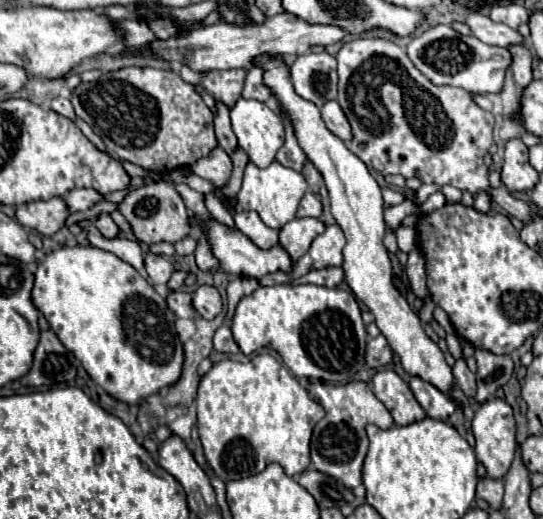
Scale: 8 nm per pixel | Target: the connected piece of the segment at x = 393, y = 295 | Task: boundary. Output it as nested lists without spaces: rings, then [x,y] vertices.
[[[261,55],[253,59],[253,65],[263,69],[263,81],[273,91],[273,97],[279,103],[281,111],[289,117],[289,123],[293,125],[299,147],[305,151],[307,159],[315,165],[315,169],[325,179],[325,187],[329,191],[331,215],[335,217],[337,225],[341,227],[347,239],[347,245],[343,249],[343,257],[345,257],[343,269],[345,269],[347,285],[353,289],[355,297],[369,307],[379,331],[385,335],[389,347],[399,357],[403,369],[409,375],[421,377],[423,381],[437,387],[441,393],[449,395],[449,391],[455,387],[455,377],[451,373],[451,367],[445,363],[445,357],[441,349],[437,347],[437,343],[433,343],[425,335],[419,323],[419,317],[413,313],[405,297],[393,285],[391,261],[383,245],[385,219],[383,219],[381,189],[377,181],[371,177],[365,163],[357,155],[353,155],[347,149],[347,145],[325,127],[319,107],[313,105],[311,101],[305,101],[303,97],[295,93],[285,57]]]

